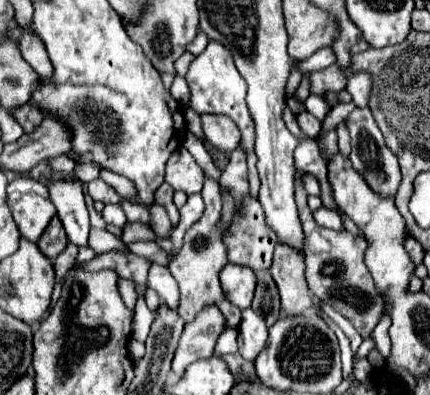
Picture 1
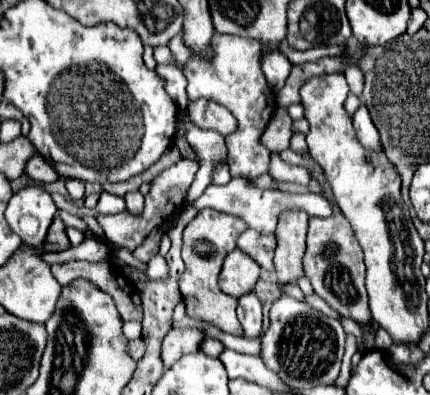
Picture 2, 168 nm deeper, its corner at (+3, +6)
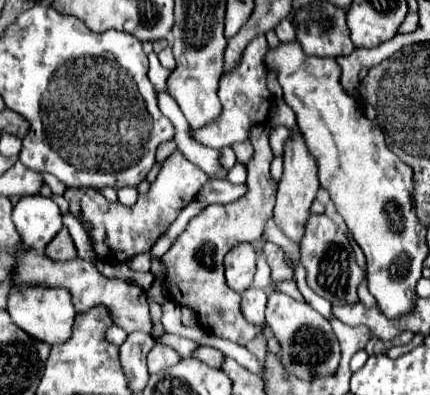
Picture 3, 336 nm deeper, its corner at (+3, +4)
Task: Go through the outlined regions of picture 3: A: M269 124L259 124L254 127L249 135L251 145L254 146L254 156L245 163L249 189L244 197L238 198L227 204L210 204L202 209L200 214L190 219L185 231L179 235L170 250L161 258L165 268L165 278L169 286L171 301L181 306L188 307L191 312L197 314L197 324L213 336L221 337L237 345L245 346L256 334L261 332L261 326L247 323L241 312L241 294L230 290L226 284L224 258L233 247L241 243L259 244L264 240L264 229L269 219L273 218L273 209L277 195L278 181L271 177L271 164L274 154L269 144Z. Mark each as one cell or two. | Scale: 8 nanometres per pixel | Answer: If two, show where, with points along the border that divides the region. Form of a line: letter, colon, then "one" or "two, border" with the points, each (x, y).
A: one

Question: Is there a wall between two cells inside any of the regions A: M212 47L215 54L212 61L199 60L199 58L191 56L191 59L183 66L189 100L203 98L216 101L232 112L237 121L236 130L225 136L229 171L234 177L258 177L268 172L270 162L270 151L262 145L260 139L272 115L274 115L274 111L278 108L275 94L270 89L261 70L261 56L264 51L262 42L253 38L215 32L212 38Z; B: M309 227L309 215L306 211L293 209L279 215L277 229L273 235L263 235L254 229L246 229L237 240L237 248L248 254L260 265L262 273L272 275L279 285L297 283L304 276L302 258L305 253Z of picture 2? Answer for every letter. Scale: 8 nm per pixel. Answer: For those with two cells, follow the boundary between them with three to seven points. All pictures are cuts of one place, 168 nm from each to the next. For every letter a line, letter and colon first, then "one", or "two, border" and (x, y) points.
A: one
B: two, border (275, 234), (276, 245), (272, 257), (274, 275)

